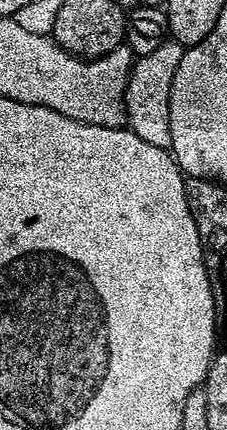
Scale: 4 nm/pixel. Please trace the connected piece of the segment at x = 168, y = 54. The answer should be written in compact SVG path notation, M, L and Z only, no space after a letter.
M167 40L163 47L158 47L156 51L151 51L151 55L143 55L136 58L133 62L133 68L129 71L129 82L125 88L125 120L127 127L143 143L151 143L151 147L160 149L169 149L171 146L171 83L175 79L175 67L179 67L179 59L183 59L186 46L178 41Z

